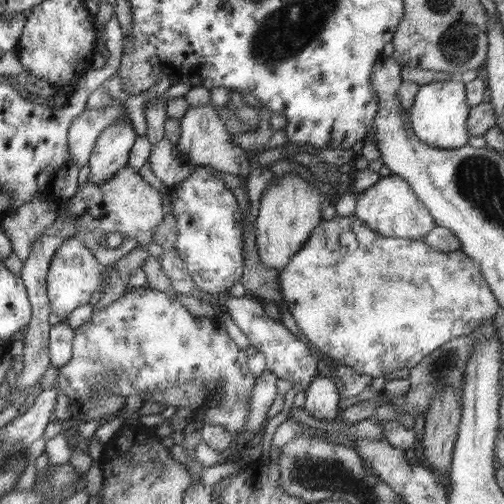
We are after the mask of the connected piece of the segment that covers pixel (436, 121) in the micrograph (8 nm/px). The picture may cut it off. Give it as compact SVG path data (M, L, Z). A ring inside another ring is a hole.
M455 77L419 86L412 110L410 110L409 120L422 142L426 142L432 148L454 150L454 148L468 145L469 134L466 129L466 120L468 120L470 108L465 93L465 84L459 77Z

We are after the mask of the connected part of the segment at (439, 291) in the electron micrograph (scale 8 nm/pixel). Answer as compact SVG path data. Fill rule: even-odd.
M355 215L338 216L332 220L323 220L313 236L305 244L305 248L291 260L291 262L279 272L279 290L286 301L288 310L294 317L306 338L316 346L317 350L327 355L332 360L344 366L351 367L358 373L372 378L385 377L386 375L403 368L412 369L423 359L428 357L437 348L458 336L470 335L474 329L478 329L484 320L496 315L500 310L497 299L492 295L490 288L485 284L484 276L479 272L478 266L461 251L439 252L432 249L422 239L402 239L384 237L380 233L373 232L368 225L364 225Z

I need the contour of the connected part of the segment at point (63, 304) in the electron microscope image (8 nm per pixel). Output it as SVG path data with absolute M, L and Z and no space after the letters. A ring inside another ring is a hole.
M73 237L62 243L53 262L49 265L48 298L53 314L61 318L67 317L78 306L88 304L96 286L100 286L102 272L104 266L96 262L92 252L78 238Z

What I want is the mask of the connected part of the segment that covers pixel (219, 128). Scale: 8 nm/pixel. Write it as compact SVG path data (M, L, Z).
M213 104L190 107L181 118L181 132L176 144L177 154L186 164L206 165L213 169L229 172L240 177L250 172L250 161L247 160L245 150L232 142L232 133L228 132L226 124L216 113Z

